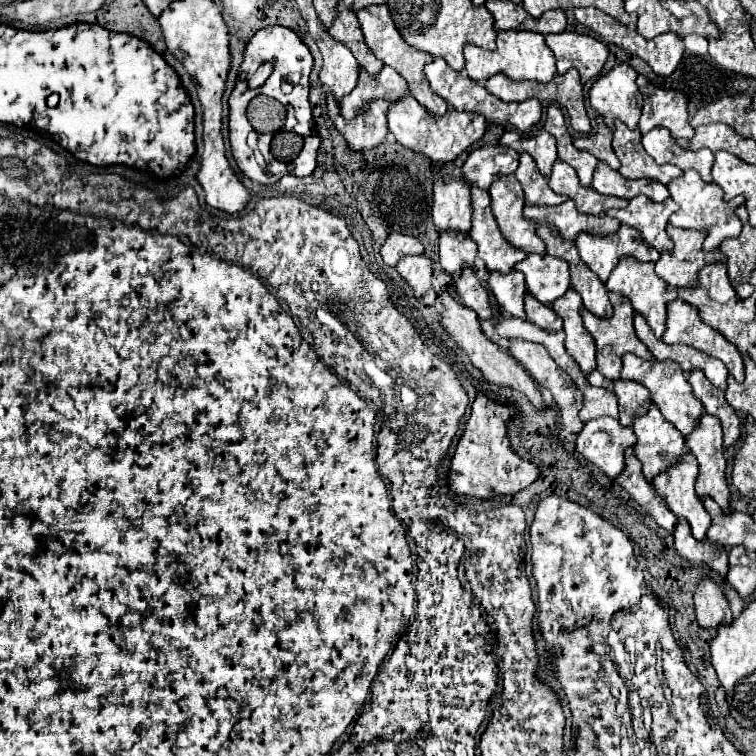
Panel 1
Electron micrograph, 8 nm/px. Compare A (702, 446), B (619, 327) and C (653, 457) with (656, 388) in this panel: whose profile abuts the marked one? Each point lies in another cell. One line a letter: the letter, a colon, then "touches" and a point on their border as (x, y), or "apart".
A: touches (693, 425)
B: touches (634, 355)
C: touches (667, 419)

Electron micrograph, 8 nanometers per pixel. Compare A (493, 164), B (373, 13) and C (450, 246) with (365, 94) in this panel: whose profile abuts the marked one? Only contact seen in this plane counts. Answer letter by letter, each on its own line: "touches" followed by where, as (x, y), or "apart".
A: apart
B: touches (400, 75)
C: apart

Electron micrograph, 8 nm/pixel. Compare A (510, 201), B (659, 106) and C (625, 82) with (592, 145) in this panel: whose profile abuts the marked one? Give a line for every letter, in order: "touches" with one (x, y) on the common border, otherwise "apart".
A: apart
B: apart
C: touches (605, 123)

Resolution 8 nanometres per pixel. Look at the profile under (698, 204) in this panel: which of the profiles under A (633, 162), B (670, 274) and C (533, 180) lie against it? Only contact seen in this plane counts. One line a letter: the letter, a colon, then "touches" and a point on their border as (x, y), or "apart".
A: touches (675, 177)
B: touches (697, 230)
C: apart

